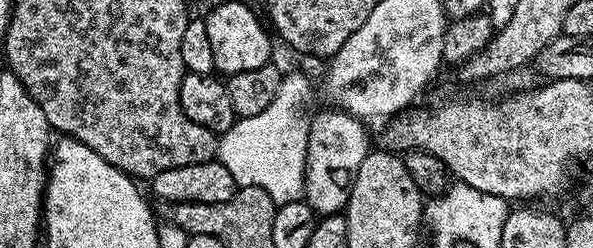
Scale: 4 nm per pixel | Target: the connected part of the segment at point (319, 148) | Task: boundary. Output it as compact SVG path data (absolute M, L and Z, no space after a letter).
M334 106L328 109L316 116L314 113L307 130L307 173L303 190L307 205L320 217L334 216L346 209L357 170L361 170L361 162L369 151L364 121Z

